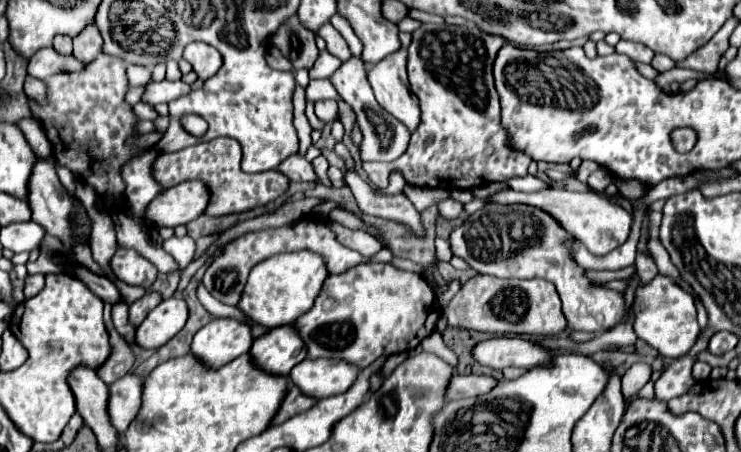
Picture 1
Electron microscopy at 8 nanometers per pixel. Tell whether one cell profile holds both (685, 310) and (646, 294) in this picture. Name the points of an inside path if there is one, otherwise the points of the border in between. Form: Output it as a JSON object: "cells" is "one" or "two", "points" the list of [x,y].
{"cells":"one","points":[[682,309]]}

